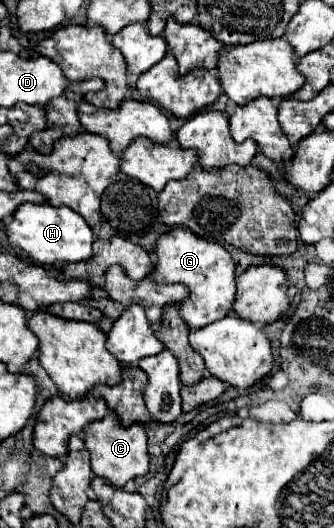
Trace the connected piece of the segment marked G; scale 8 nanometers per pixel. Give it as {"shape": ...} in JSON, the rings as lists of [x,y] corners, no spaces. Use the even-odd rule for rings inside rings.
{"shape":[[[175,227],[163,233],[153,245],[153,271],[151,279],[157,283],[183,283],[189,289],[189,297],[181,301],[179,313],[189,329],[205,327],[217,319],[223,319],[235,299],[235,263],[231,255],[215,241],[199,239],[189,229]]]}

